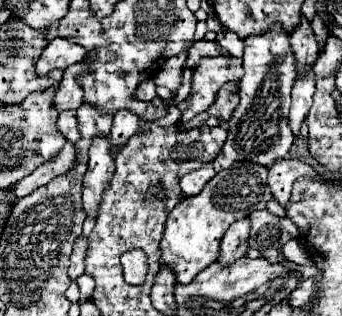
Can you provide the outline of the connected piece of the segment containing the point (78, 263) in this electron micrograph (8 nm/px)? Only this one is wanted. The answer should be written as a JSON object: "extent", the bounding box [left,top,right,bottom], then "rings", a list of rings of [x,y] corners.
{"extent":[69,236,89,280],"rings":[[[79,236],[73,244],[73,252],[71,252],[71,264],[69,264],[69,278],[75,280],[77,276],[81,276],[85,272],[85,250],[89,248],[87,238]]]}

